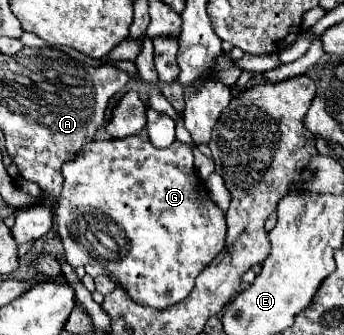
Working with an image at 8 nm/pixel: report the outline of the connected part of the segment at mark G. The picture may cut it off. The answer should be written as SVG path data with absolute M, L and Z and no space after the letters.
M142 129L130 139L92 141L78 153L78 159L62 167L64 187L54 209L58 233L66 261L72 267L98 263L112 271L126 287L128 295L154 309L166 309L188 297L200 271L224 249L226 219L208 197L194 171L192 147L174 141L166 149L156 149Z

